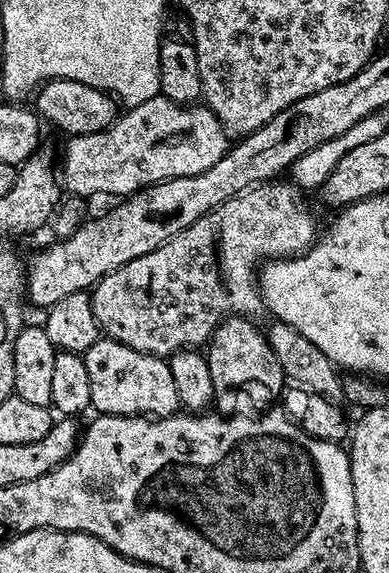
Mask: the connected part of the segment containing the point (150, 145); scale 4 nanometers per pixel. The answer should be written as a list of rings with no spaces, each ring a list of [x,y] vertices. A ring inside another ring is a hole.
[[[158,94],[155,98],[147,98],[147,102],[139,102],[139,106],[122,111],[111,126],[95,134],[70,136],[64,142],[65,161],[60,161],[59,172],[63,177],[66,193],[86,198],[128,198],[133,193],[150,188],[163,180],[203,174],[203,170],[215,166],[215,162],[223,158],[223,154],[231,147],[231,136],[209,107],[176,104],[171,98]]]

